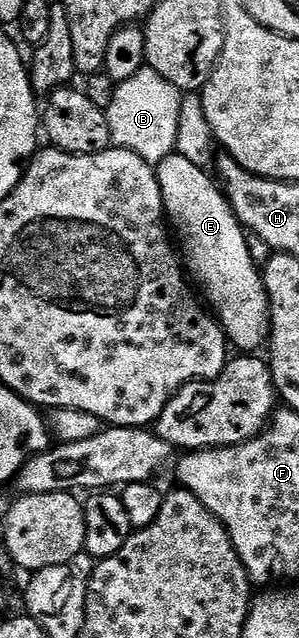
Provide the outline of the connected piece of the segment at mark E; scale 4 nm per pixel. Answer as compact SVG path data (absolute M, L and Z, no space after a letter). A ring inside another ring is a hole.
M178 152L160 161L155 171L164 211L174 230L183 264L202 293L204 288L203 296L224 328L224 336L240 351L260 351L256 349L263 345L265 348L270 337L270 314L262 269L251 258L248 233L229 207L213 174L207 168L190 163Z

